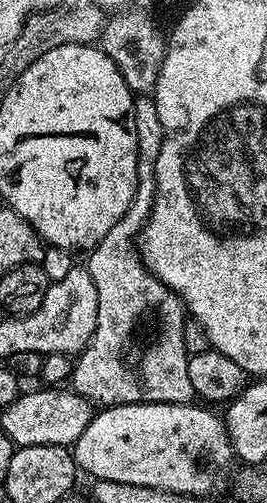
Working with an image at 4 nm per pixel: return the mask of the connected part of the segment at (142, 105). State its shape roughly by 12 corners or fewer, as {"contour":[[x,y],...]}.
{"contour":[[136,96],[137,191],[86,254],[97,327],[69,385],[99,407],[195,397],[183,301],[137,248],[163,128]]}

